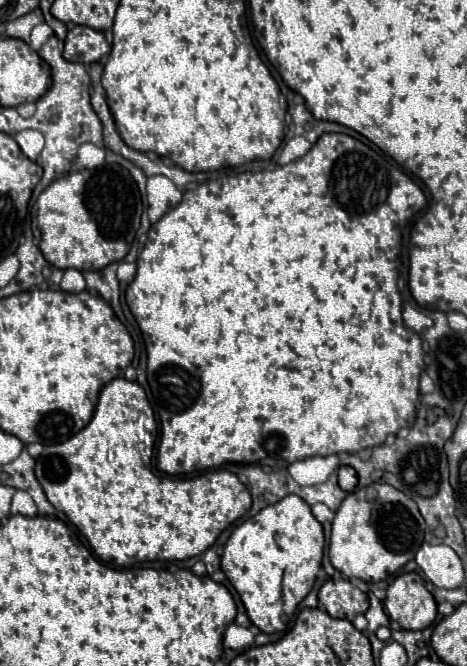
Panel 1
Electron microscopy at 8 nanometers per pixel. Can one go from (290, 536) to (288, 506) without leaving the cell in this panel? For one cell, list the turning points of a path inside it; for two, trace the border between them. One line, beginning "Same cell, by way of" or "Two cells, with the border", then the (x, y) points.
Same cell, by way of (289, 523)

